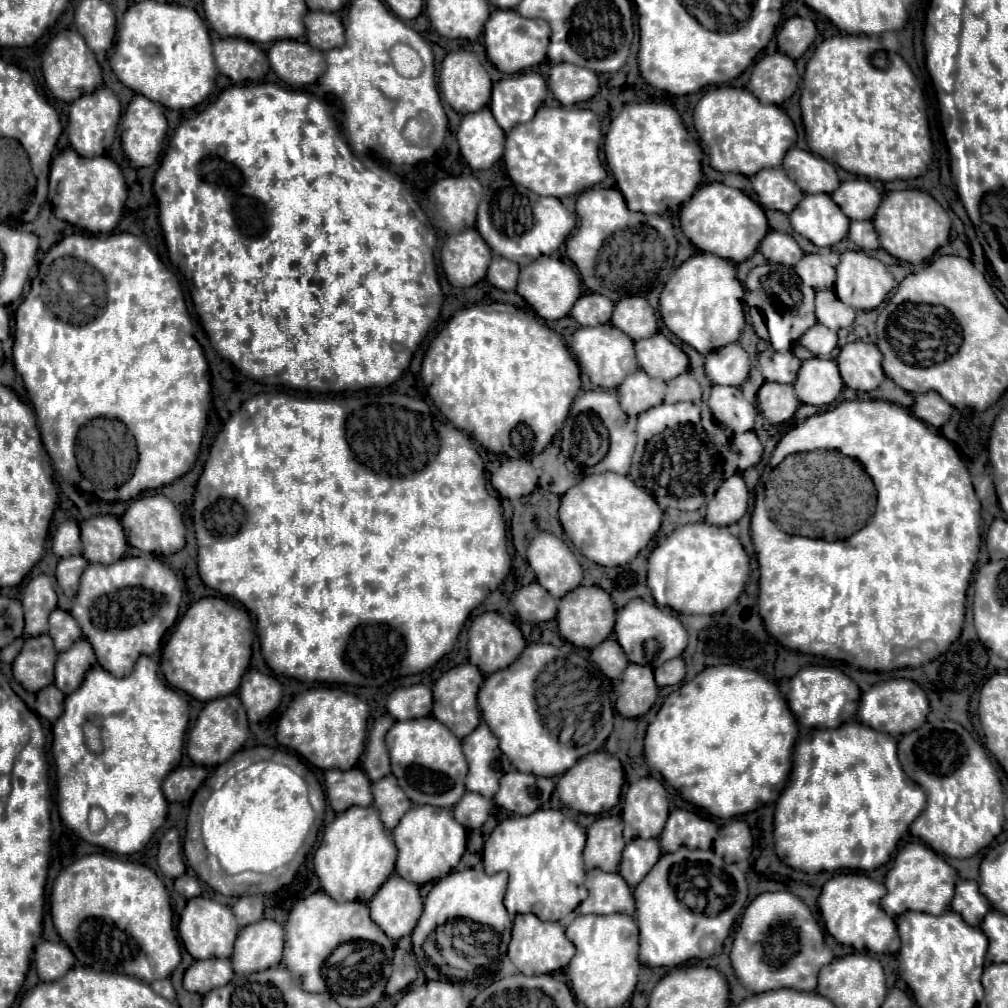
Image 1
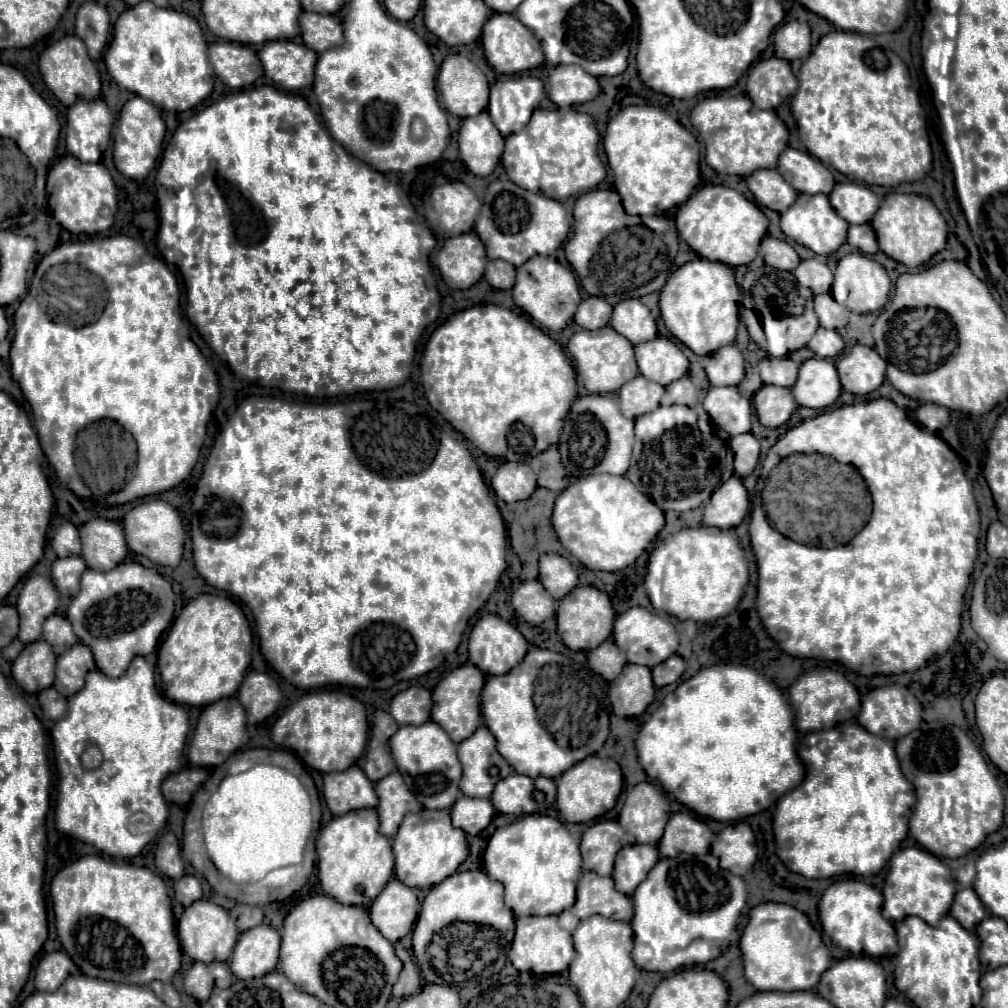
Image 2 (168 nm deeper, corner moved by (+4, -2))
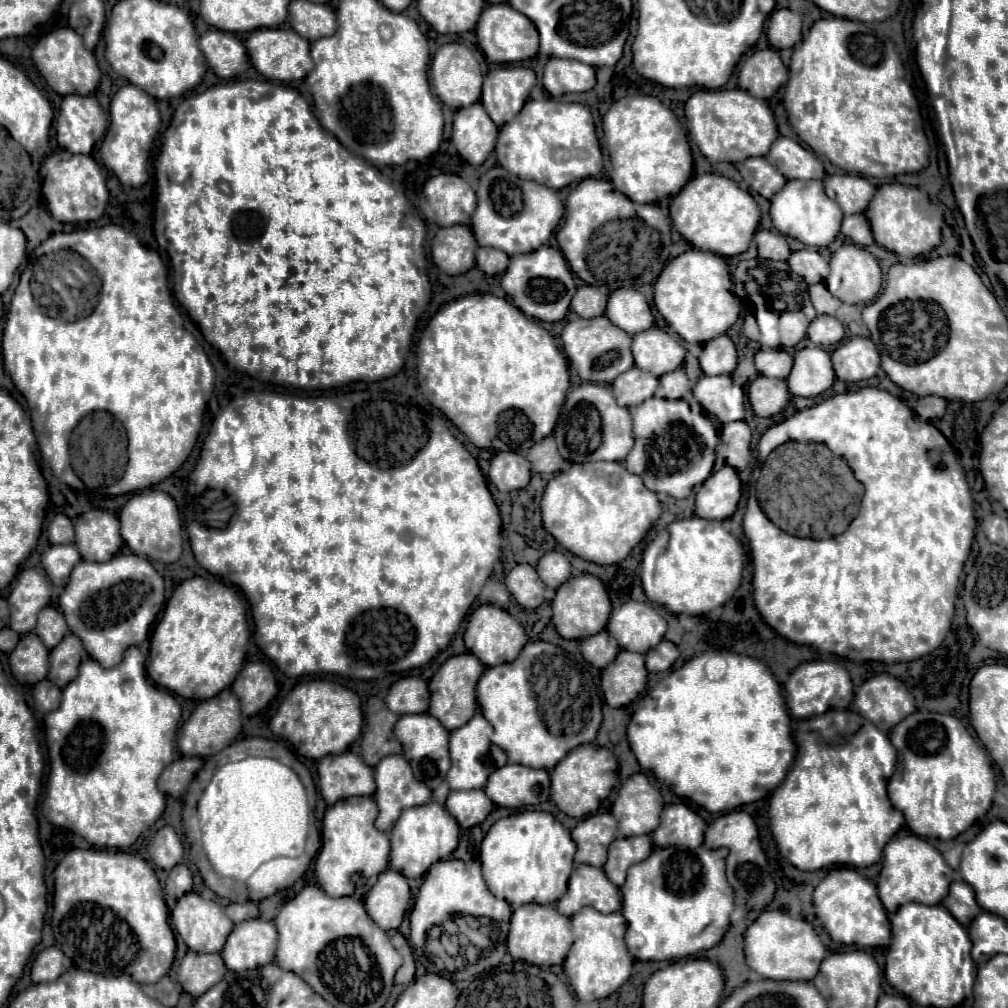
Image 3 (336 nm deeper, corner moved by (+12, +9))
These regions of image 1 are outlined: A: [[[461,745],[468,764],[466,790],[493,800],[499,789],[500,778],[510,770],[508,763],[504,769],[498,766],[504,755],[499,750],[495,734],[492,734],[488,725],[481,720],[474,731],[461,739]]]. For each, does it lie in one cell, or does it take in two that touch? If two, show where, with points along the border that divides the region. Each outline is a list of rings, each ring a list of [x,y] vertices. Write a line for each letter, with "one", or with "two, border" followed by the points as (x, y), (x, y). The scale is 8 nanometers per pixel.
A: one

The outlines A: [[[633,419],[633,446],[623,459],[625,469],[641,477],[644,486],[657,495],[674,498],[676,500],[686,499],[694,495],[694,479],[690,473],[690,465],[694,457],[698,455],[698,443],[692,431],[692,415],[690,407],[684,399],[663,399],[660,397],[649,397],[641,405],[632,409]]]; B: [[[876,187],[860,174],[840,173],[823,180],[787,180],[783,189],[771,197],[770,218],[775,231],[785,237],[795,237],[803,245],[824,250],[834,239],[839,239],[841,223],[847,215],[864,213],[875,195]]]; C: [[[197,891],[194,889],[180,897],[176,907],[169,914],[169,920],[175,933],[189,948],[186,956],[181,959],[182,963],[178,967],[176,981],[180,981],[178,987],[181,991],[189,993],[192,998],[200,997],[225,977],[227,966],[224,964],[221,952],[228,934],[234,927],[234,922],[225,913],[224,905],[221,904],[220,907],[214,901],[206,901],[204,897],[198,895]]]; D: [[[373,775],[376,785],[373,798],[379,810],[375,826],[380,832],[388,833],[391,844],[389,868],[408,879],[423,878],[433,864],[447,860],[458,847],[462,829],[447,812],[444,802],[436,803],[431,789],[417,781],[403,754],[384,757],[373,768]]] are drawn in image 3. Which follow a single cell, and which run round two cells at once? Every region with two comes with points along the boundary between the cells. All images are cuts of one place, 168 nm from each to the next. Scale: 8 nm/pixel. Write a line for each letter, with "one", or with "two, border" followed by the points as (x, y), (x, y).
A: one
B: two, border (823, 180), (824, 191), (845, 215)
C: two, border (189, 950), (191, 949), (196, 952), (220, 952)
D: two, border (433, 798), (424, 804), (405, 808), (397, 816), (388, 833)

